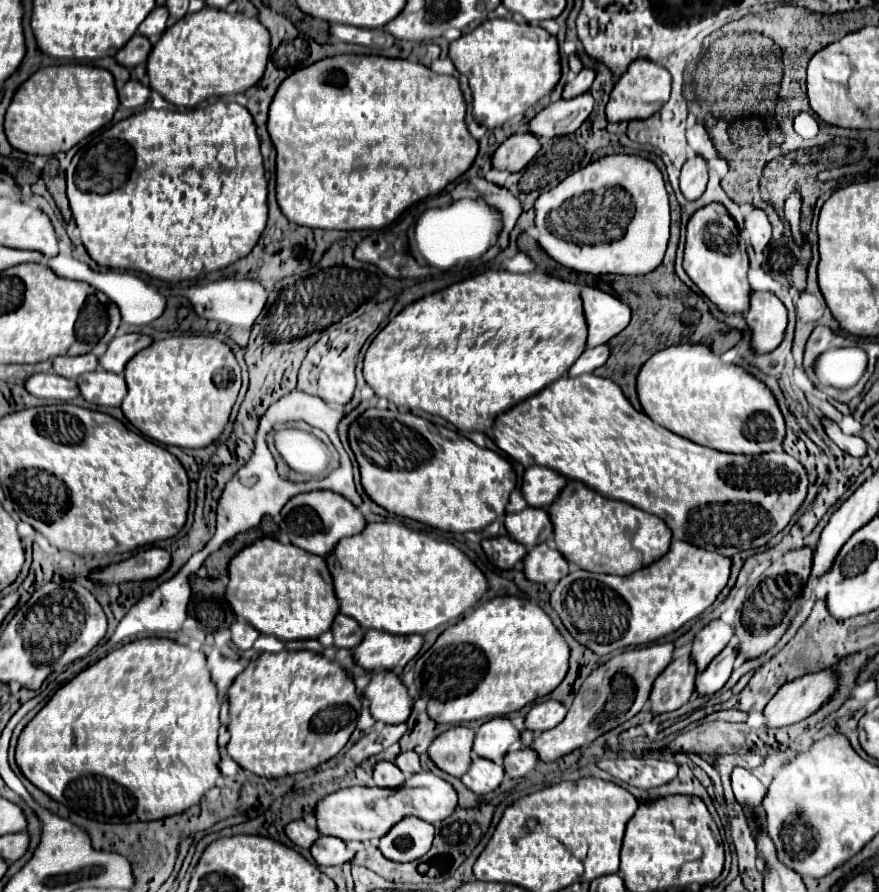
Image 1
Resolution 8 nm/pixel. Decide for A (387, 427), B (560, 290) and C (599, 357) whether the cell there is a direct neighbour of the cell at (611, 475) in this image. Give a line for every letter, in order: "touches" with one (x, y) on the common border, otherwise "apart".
A: touches (503, 454)
B: touches (524, 399)
C: touches (579, 375)

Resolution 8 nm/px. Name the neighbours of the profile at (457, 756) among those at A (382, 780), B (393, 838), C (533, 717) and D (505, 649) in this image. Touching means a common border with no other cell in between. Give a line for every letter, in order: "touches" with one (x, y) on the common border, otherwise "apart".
A: apart
B: apart
C: apart
D: touches (459, 724)

